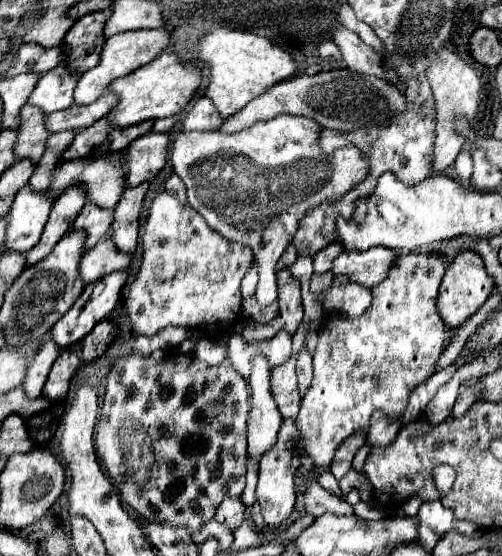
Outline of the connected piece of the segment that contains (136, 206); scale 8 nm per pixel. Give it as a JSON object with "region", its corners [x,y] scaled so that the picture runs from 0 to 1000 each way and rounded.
{"region":[[[281,329],[261,340],[253,336],[253,344],[245,344],[237,365],[229,369],[217,426],[237,451],[265,455],[273,444],[273,394],[281,383],[281,365],[285,365],[289,344],[293,344],[293,329]]]}

